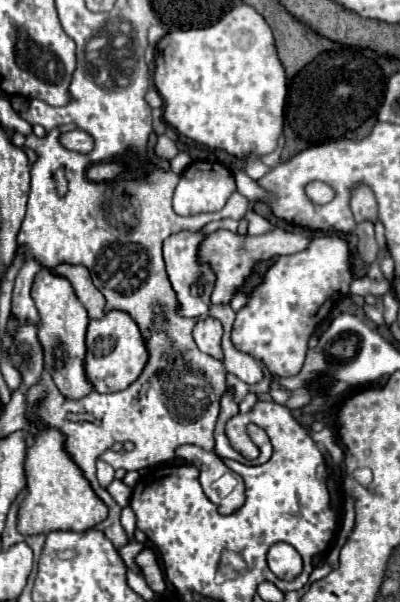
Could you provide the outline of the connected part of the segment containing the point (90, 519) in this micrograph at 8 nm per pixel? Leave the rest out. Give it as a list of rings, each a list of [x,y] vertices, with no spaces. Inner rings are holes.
[[[34,412],[26,414],[26,422],[34,424],[38,432],[32,436],[32,444],[26,450],[24,474],[28,492],[18,508],[18,532],[32,536],[48,534],[52,530],[84,532],[88,528],[94,528],[108,516],[108,508],[96,496],[78,464],[66,452],[66,436],[56,428],[40,424],[40,416]]]

